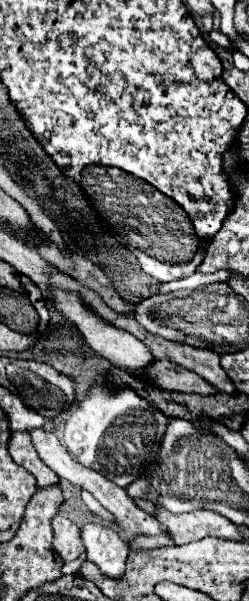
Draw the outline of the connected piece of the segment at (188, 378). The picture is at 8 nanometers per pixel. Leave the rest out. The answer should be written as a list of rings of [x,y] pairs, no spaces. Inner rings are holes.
[[[158,360],[150,368],[146,368],[146,378],[150,378],[154,384],[158,384],[164,390],[174,392],[188,392],[188,394],[216,394],[206,380],[202,380],[198,374],[170,362],[170,360]]]

